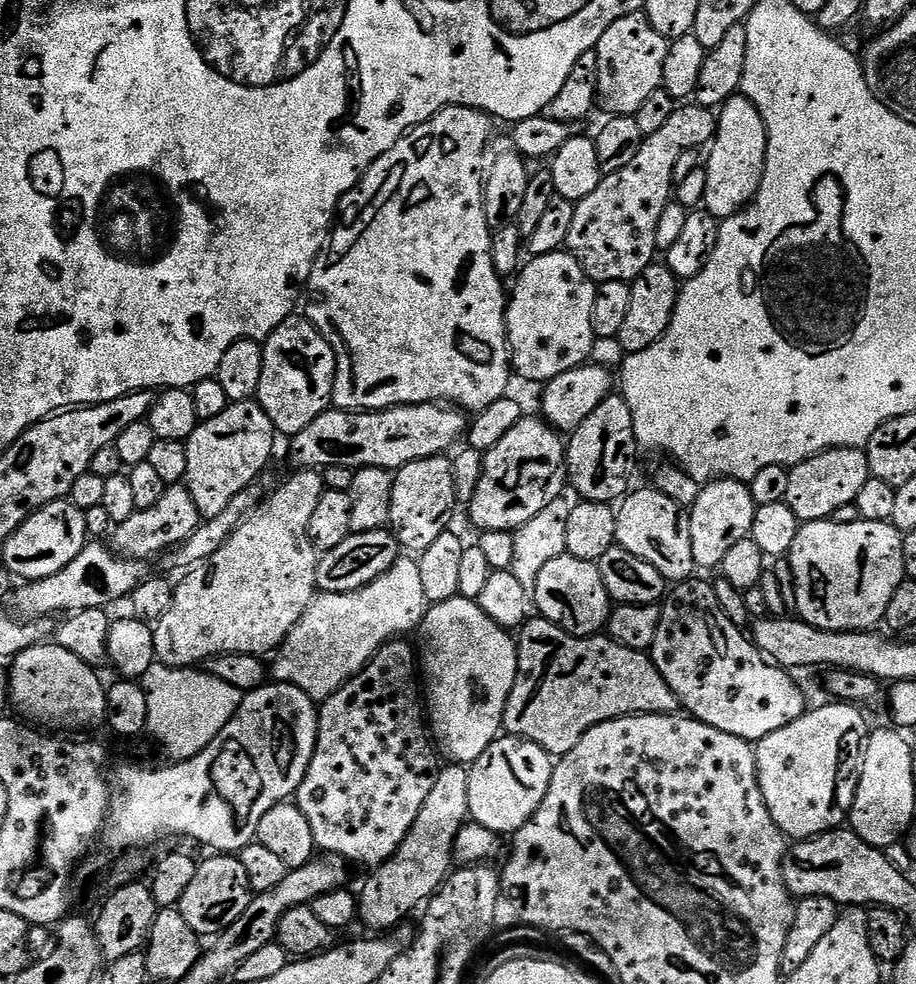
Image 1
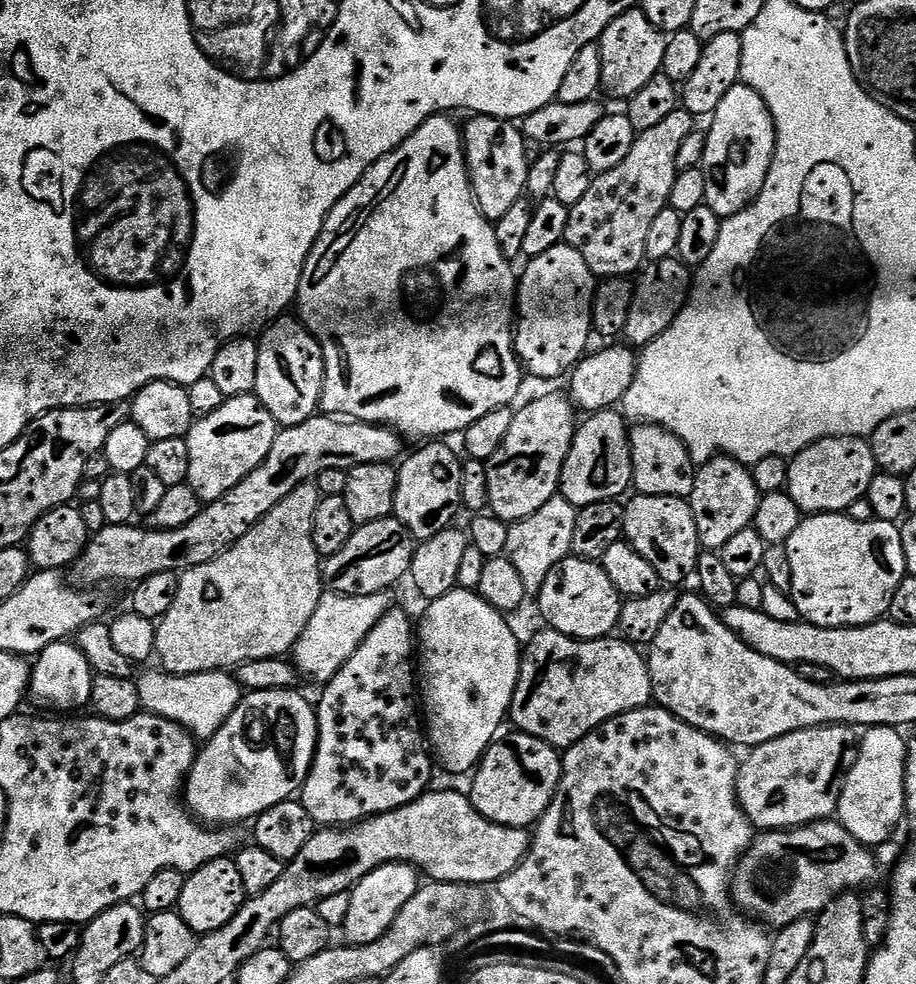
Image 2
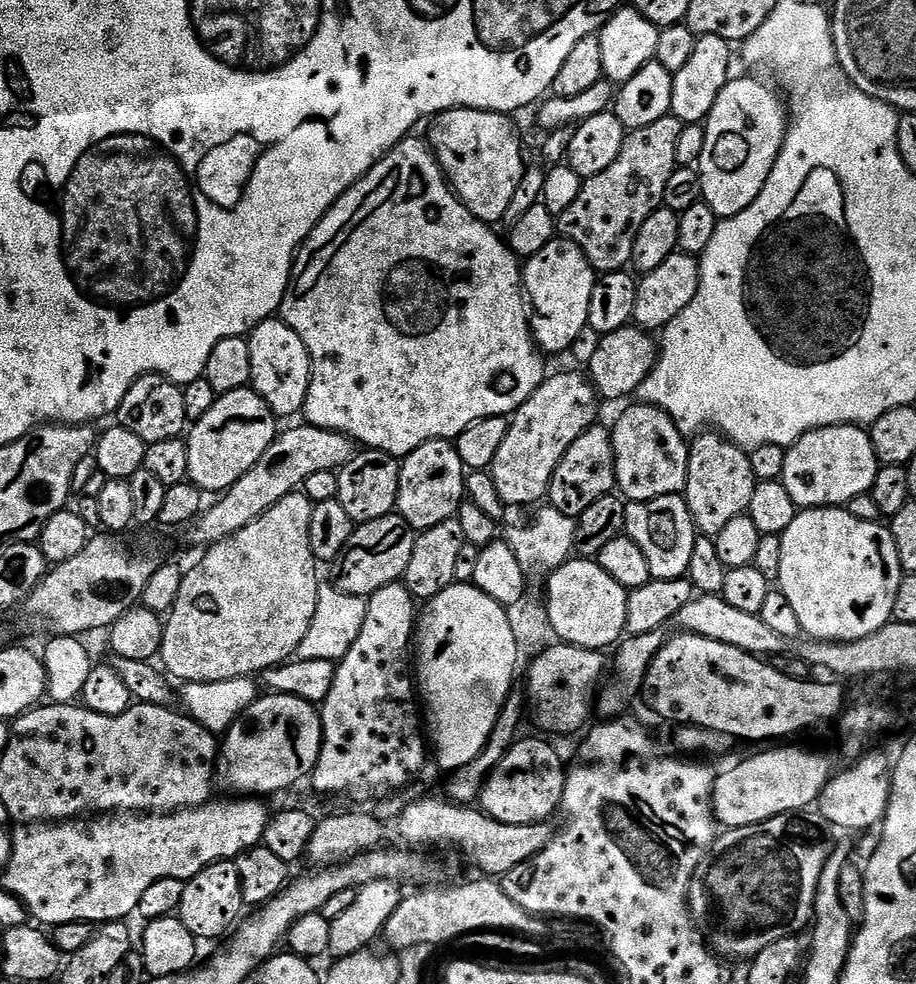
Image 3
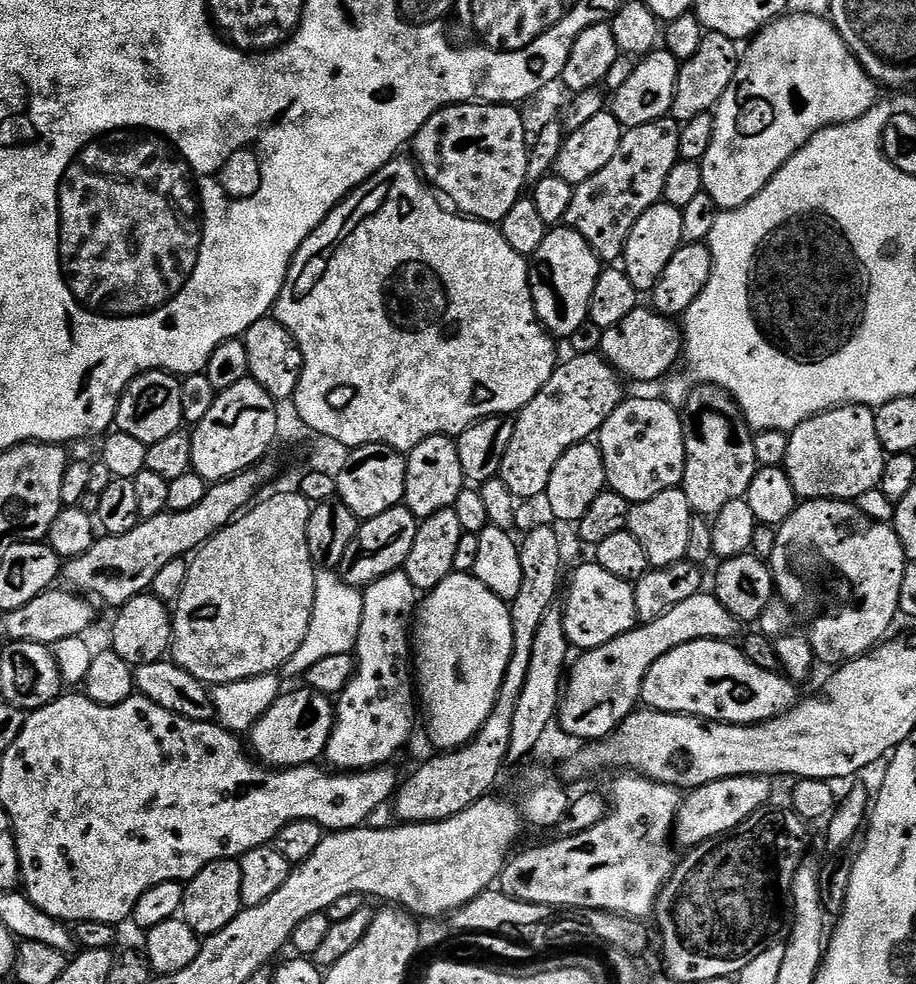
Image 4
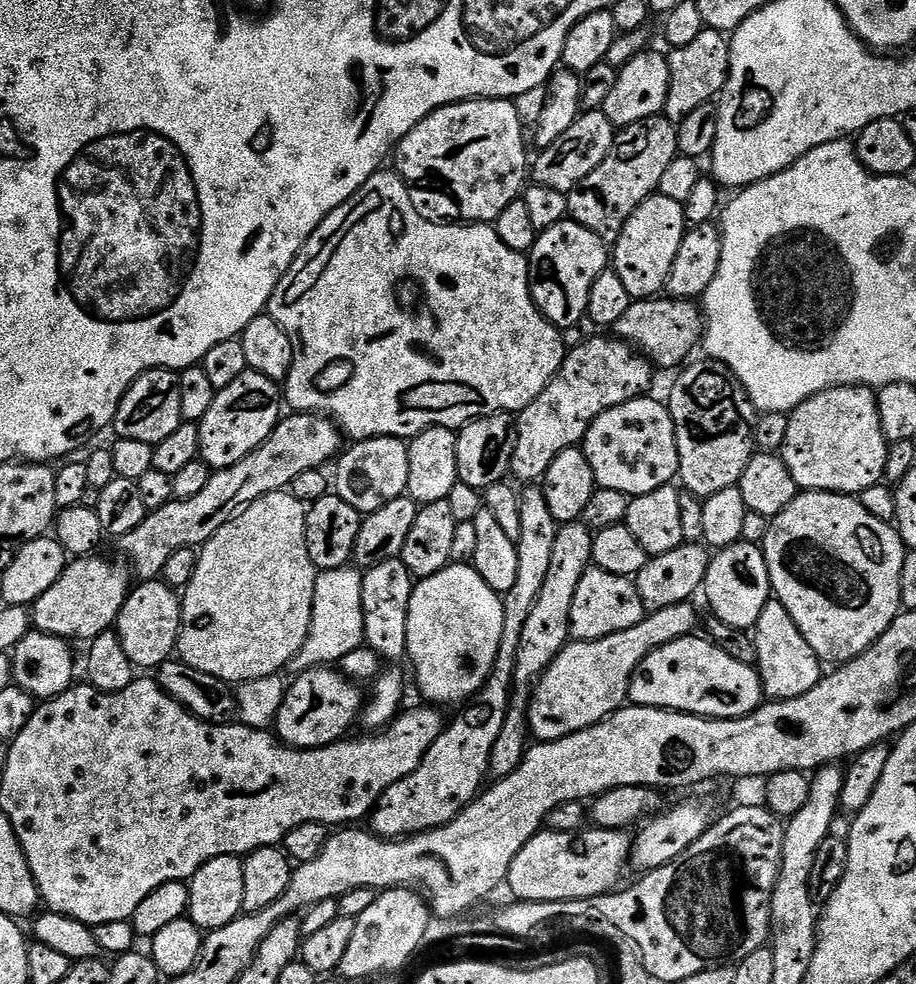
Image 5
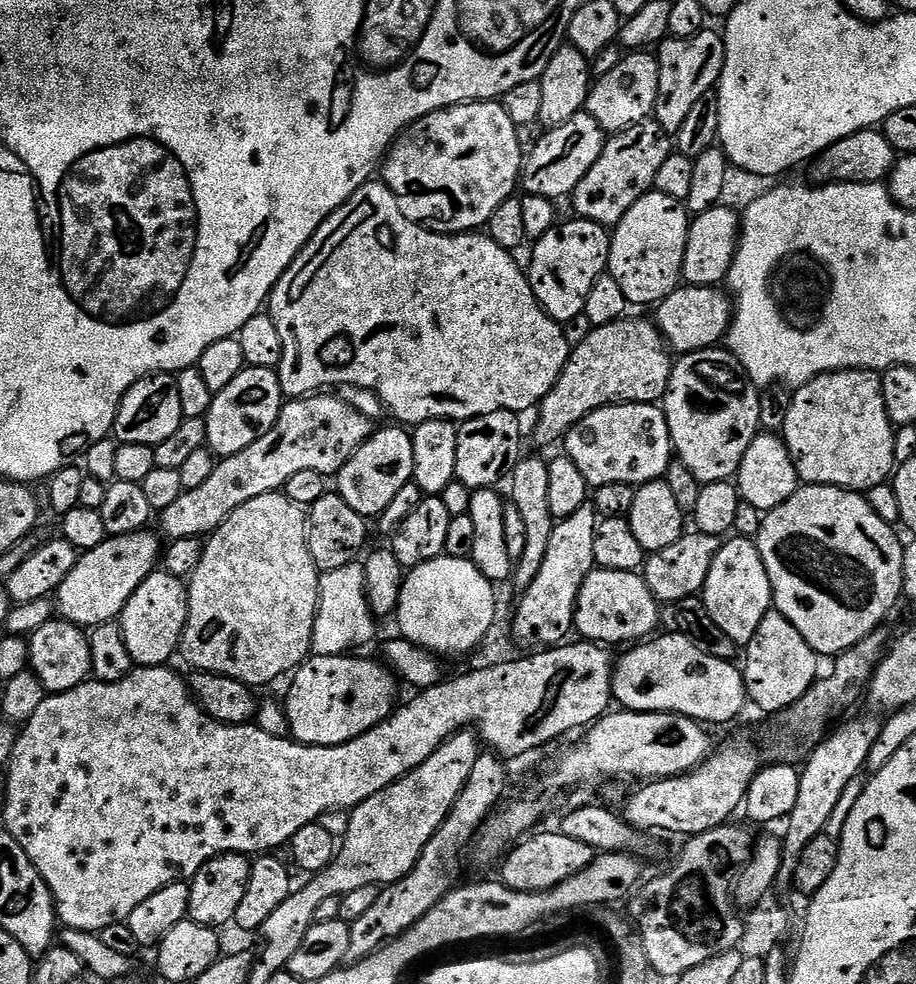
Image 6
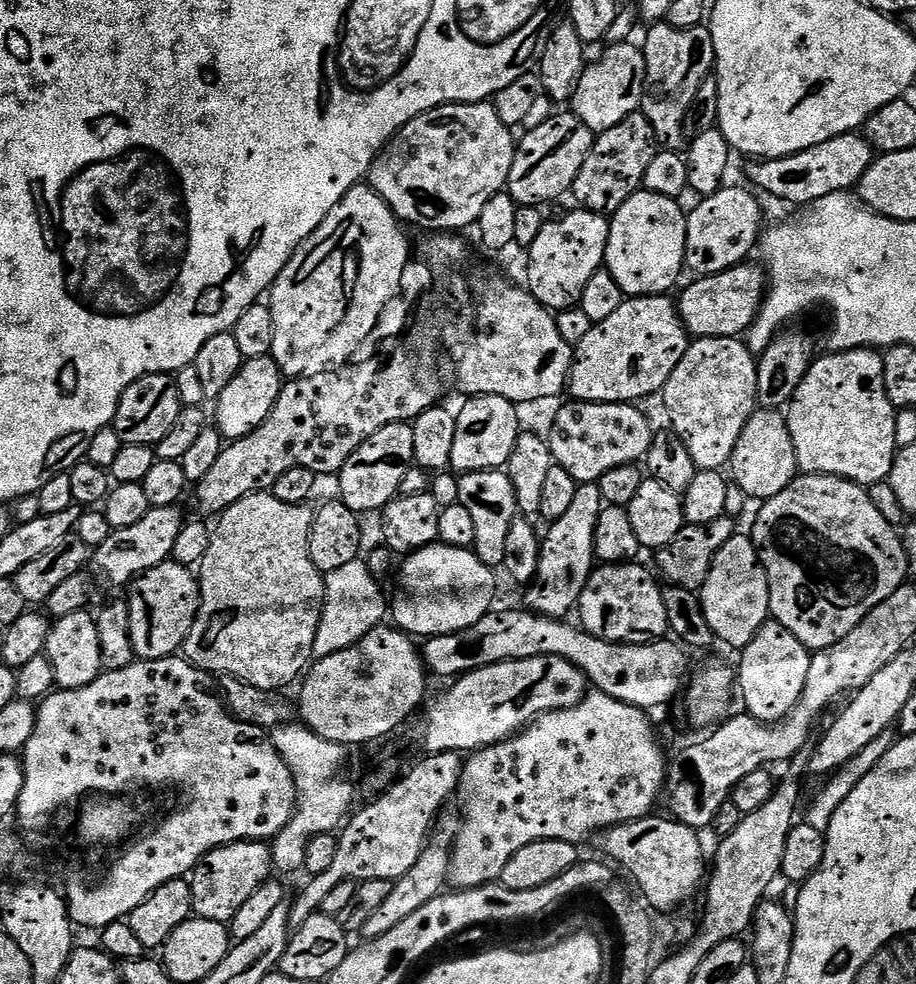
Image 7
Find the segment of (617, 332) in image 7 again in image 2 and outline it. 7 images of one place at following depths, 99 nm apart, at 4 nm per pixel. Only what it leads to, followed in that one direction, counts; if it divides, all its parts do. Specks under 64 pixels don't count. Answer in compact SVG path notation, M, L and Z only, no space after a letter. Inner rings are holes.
M567 395L540 396L525 408L515 409L502 446L486 462L491 515L509 522L528 519L559 493L562 466L578 427L576 416L577 409Z

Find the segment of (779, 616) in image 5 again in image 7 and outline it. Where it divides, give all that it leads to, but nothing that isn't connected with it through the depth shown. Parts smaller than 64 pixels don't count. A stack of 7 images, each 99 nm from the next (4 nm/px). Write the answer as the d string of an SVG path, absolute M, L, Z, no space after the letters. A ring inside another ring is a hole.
M768 620L739 656L736 684L739 695L740 692L742 694L745 711L764 724L780 721L794 708L805 689L811 651L781 623Z

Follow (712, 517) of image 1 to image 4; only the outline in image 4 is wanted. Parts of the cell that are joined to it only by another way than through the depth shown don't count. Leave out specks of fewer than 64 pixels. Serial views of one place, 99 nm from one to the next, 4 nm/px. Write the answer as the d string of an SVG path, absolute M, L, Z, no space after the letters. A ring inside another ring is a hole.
M696 386L686 396L688 416L684 420L684 445L686 470L683 490L693 513L700 518L718 515L722 506L743 500L756 477L757 462L754 458L754 435L741 414L735 400L722 388Z

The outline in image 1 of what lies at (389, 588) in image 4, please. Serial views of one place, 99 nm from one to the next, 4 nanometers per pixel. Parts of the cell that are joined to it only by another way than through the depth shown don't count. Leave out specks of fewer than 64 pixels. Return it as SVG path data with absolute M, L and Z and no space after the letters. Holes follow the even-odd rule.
M397 638L390 640L372 655L372 661L365 666L356 676L351 676L341 688L330 697L323 701L318 708L318 719L320 725L316 731L316 749L312 755L310 766L300 783L300 789L294 797L295 803L299 804L302 814L306 814L306 822L312 831L312 837L317 849L321 853L329 856L338 856L341 860L352 864L372 864L379 866L396 854L398 846L408 837L408 831L414 826L422 806L429 796L431 788L436 781L438 771L438 753L430 739L430 728L426 723L426 712L423 707L416 705L416 684L418 688L418 656L407 644L407 639Z

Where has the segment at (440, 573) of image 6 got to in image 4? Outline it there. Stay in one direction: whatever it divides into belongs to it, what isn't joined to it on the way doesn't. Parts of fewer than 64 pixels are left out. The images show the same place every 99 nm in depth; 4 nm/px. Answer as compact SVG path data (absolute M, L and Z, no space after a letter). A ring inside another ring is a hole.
M453 574L433 588L419 601L418 615L414 620L414 680L418 685L418 704L428 715L428 736L433 749L451 750L468 744L482 730L498 690L502 690L502 678L506 678L506 666L510 666L510 654L514 650L514 626L511 607L498 594L494 594L471 574Z

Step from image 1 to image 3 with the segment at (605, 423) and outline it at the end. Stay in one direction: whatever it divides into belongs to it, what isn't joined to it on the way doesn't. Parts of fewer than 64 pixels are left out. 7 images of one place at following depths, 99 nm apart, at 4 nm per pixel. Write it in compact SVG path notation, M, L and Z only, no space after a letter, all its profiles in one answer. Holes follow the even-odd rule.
M607 427L587 428L566 450L562 462L554 470L554 478L548 487L547 503L573 518L580 516L586 506L594 506L598 498L613 495L616 488L616 467L614 466L614 446L612 434Z

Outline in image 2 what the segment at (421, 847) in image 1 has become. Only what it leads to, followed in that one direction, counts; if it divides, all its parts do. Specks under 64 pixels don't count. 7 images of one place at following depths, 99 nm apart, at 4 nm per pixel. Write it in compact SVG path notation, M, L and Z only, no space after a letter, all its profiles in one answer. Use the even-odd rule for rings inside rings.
M383 864L378 866L378 870L366 874L366 878L357 882L351 891L350 911L342 925L345 936L343 939L349 945L356 945L374 942L380 938L390 928L394 918L398 917L402 906L410 901L421 885L421 873L411 864Z

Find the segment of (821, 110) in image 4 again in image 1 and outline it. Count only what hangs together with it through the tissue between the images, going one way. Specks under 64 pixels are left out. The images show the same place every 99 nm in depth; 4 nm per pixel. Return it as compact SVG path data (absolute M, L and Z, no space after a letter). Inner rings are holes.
M737 94L731 96L718 109L716 121L716 136L706 152L706 194L703 207L723 222L744 211L758 194L762 174L764 173L764 159L768 135L762 114L752 103Z

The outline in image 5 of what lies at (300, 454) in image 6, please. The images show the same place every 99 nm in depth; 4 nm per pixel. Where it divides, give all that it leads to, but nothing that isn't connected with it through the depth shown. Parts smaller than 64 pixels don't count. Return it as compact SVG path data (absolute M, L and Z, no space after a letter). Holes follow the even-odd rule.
M323 414L285 415L266 438L266 442L246 454L242 462L229 468L215 469L210 482L206 482L205 488L194 494L194 498L173 498L157 512L149 512L137 528L130 530L130 534L119 537L118 544L132 559L131 567L134 572L136 567L141 581L155 580L163 573L166 558L170 558L170 554L183 548L199 549L248 504L253 504L271 492L285 491L292 485L294 478L298 478L298 474L306 474L306 470L323 469L331 465L341 451L340 440L340 429Z

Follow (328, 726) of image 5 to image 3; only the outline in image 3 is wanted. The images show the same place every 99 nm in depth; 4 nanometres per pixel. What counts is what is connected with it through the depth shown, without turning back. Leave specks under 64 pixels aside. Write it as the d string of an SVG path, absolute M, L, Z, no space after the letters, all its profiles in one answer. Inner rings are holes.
M264 694L257 698L240 716L236 717L228 731L223 733L222 743L218 748L218 780L228 788L233 788L236 794L251 794L256 798L268 798L271 792L280 792L283 788L288 788L291 784L296 784L299 780L307 781L311 777L312 771L316 769L316 763L320 757L320 747L324 741L324 727L320 724L320 714L315 704L308 704L297 696L281 696L279 694Z

